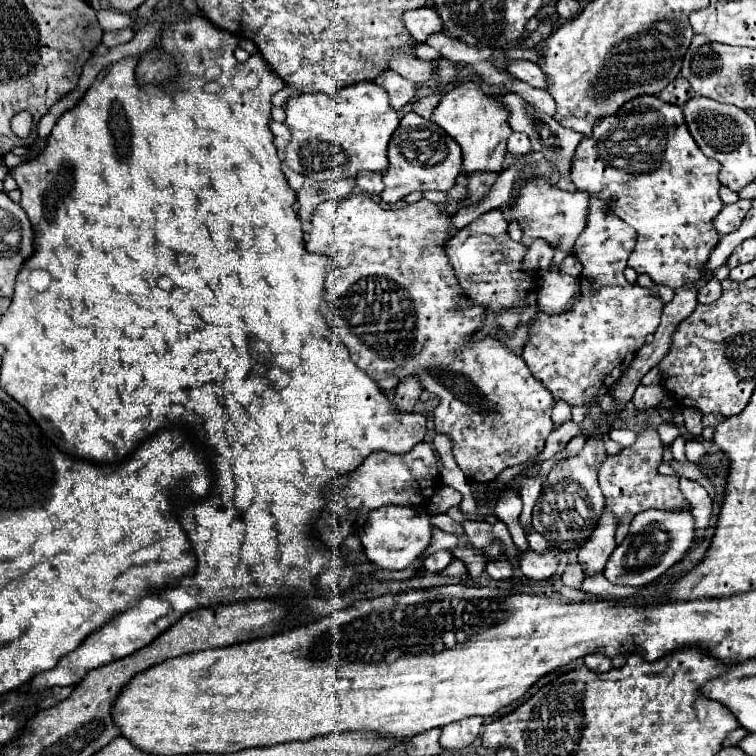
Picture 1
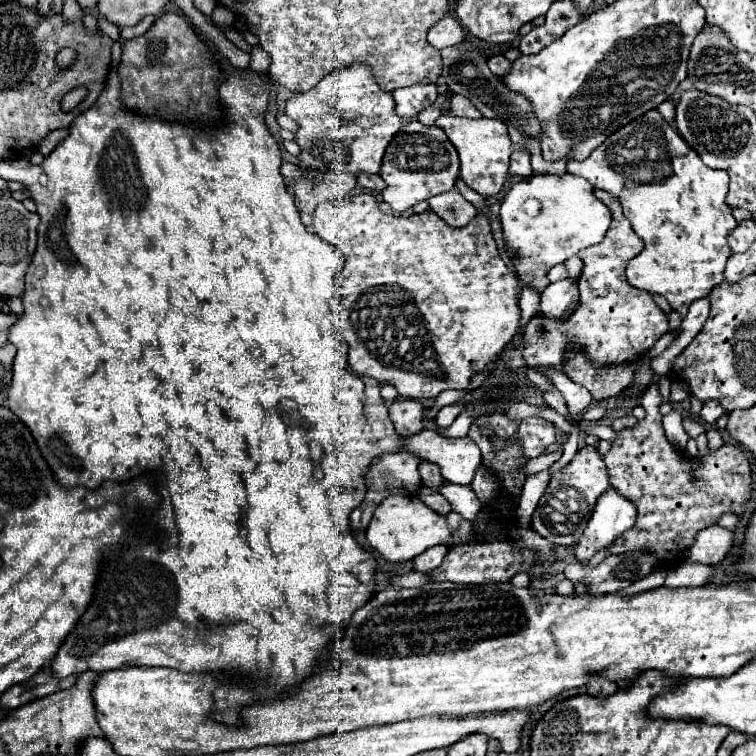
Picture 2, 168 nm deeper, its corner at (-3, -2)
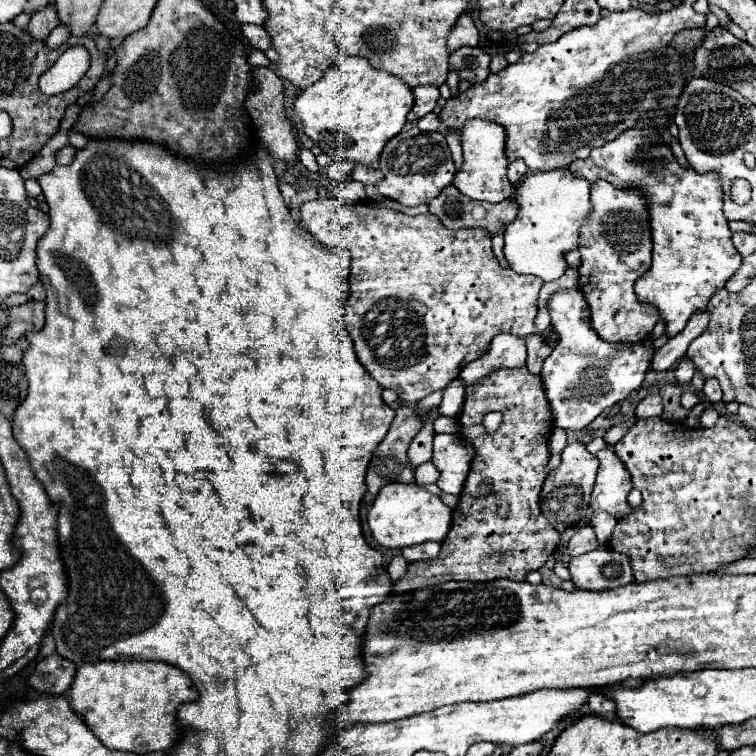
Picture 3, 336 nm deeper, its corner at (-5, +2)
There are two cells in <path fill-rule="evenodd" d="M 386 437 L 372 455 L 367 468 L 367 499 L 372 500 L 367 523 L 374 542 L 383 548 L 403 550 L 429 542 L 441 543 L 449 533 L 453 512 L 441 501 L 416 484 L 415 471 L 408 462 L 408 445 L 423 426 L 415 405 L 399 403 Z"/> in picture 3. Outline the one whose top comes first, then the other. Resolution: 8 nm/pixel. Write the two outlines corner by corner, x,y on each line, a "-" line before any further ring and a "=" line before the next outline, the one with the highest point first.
399,403
396,405
396,414
386,437
379,444
376,453
372,455
367,468
366,484
367,484
367,499
376,498
379,491
391,483
416,484
415,471
410,462
408,462
408,445
414,439
418,430
423,426
421,416
417,413
415,405
=
391,483
384,485
376,498
372,499
367,523
374,542
383,548
403,550
413,545
429,542
441,543
449,533
453,512
441,501
417,484

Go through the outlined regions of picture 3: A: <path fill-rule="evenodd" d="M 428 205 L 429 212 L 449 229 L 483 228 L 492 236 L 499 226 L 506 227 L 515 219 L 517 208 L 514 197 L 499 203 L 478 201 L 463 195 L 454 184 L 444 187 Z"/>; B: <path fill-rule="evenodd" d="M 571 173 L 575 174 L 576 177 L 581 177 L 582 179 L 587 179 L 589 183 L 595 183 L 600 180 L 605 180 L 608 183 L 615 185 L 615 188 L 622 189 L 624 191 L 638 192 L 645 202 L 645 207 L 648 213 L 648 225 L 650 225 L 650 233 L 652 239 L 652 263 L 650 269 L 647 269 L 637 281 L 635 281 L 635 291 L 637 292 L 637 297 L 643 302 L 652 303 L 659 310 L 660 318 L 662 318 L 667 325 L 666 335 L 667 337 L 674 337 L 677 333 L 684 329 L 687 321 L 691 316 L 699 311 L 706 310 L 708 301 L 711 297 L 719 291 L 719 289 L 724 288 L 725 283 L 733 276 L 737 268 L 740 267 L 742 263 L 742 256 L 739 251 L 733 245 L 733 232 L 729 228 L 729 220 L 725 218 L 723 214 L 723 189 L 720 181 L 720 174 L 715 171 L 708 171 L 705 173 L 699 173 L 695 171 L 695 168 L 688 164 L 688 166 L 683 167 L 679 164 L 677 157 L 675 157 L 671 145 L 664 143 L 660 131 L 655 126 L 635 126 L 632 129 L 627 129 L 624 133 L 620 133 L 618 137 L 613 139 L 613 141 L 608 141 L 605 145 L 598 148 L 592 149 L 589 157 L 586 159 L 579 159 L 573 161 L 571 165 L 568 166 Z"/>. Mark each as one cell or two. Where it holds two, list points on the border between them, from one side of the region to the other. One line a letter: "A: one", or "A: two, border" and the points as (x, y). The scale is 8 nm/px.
A: one
B: one

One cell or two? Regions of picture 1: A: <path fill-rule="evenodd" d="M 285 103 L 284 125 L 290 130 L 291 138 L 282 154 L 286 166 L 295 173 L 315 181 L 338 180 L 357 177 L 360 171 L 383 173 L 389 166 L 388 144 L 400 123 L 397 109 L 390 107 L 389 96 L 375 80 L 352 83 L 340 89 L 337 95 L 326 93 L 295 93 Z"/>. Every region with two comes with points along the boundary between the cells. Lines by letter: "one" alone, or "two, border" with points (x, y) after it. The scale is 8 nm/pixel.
A: one

